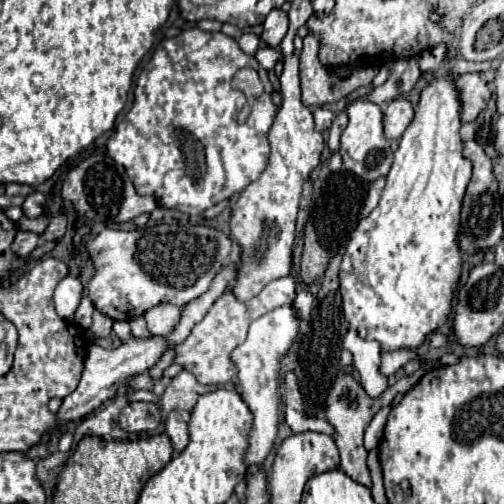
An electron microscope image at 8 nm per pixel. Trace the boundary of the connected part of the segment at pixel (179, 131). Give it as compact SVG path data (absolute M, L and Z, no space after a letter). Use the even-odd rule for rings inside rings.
M191 28L175 38L165 38L153 50L151 60L141 70L135 94L137 98L129 114L115 128L115 134L107 142L107 152L117 164L125 166L125 172L129 174L137 194L151 196L159 206L165 208L181 210L185 214L201 214L213 204L239 194L249 182L259 178L261 170L265 170L270 155L269 126L273 126L273 118L277 116L277 106L271 100L273 86L267 78L267 70L263 70L253 56L243 54L233 38L221 32L203 32L201 28ZM195 64L203 64L201 72L193 70ZM245 66L259 72L265 92L253 102L249 118L241 122L239 112L247 104L247 96L243 92L231 90L229 82L233 74ZM195 144L201 144L201 152L195 152Z

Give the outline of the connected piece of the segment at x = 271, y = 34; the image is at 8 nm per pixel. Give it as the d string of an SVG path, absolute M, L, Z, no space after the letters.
M271 10L263 22L263 34L261 40L267 42L271 48L277 48L281 44L281 40L287 34L287 26L289 26L289 18L283 10Z

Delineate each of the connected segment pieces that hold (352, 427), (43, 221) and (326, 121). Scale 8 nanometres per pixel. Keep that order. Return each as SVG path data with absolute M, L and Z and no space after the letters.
M337 374L333 388L327 396L327 420L335 428L335 442L337 442L339 454L341 454L341 470L345 474L349 474L349 478L353 478L355 482L359 482L367 488L371 488L371 476L369 476L369 470L365 464L367 452L363 448L363 432L369 426L375 412L377 412L377 400L369 398L353 376Z
M39 216L39 218L21 218L19 222L17 222L17 228L19 230L31 230L31 232L35 232L35 234L41 234L45 228L47 228L47 222L49 222L49 218L47 216Z
M315 108L313 116L315 116L315 128L317 128L319 132L331 128L331 124L333 124L333 120L335 120L335 114L333 114L331 110L327 110L327 108Z

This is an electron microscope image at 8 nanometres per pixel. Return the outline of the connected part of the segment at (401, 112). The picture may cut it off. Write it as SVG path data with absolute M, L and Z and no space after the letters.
M399 96L383 106L385 112L385 134L389 140L399 140L401 134L407 130L407 126L413 120L413 104Z

